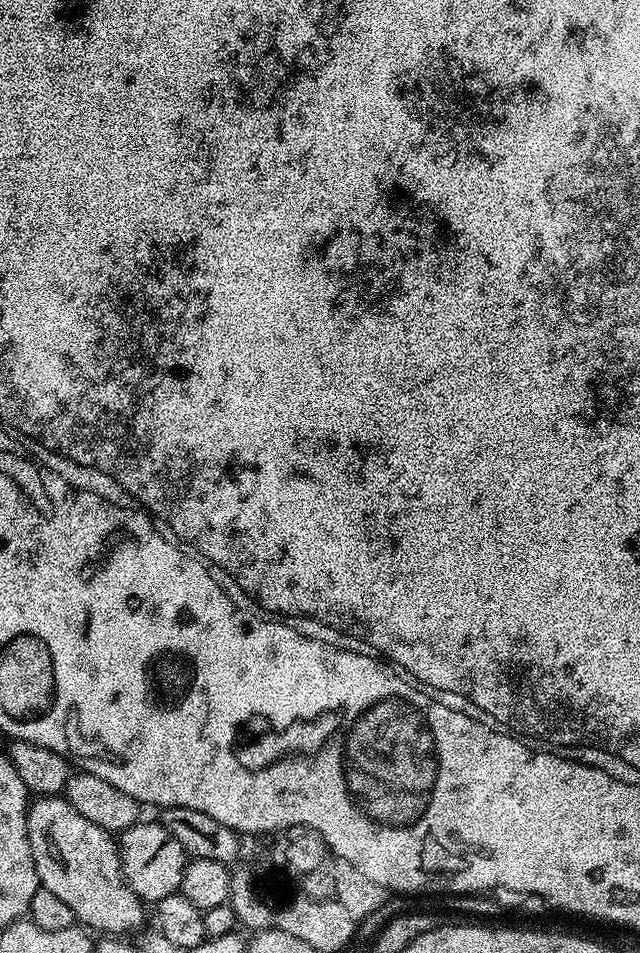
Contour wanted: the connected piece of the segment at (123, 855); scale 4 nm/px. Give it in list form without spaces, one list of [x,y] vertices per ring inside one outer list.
[[[138,822],[119,833],[120,865],[124,881],[130,886],[132,893],[142,902],[155,902],[179,892],[184,867],[190,857],[184,851],[182,842],[178,842],[178,838],[174,838],[174,834],[170,834],[170,830],[166,830],[163,824],[144,823]]]

